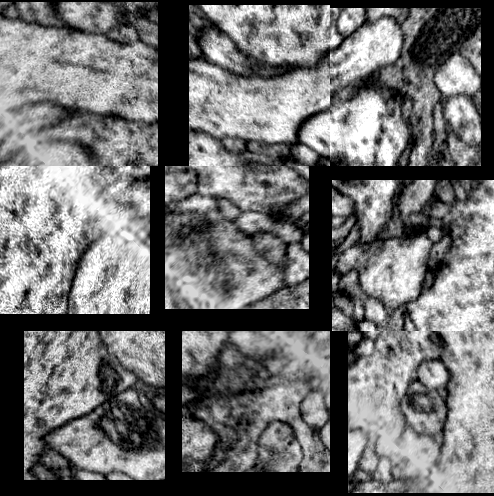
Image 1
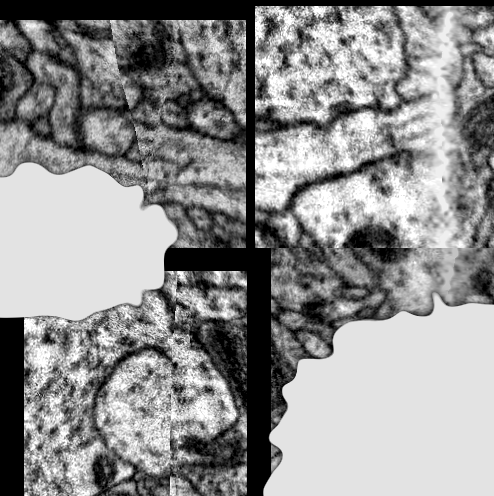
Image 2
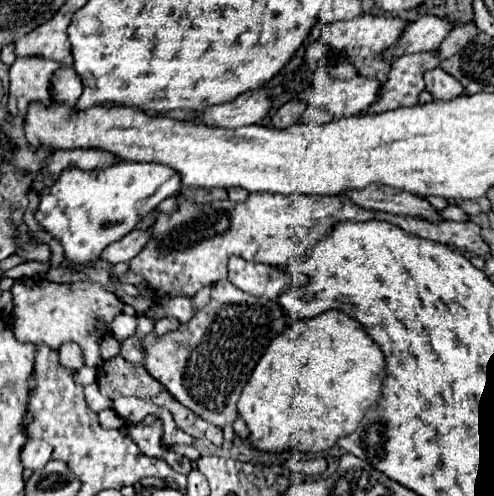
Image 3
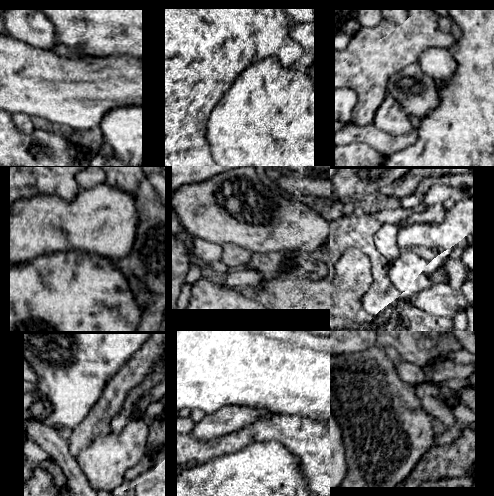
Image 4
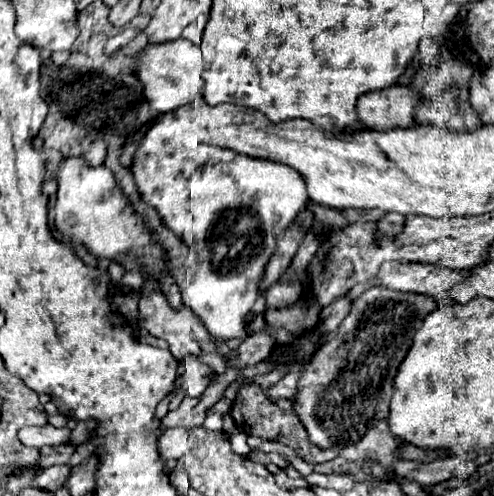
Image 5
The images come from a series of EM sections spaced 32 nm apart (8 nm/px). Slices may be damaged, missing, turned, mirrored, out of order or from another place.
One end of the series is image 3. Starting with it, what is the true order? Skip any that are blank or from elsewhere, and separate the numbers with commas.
3, 1, 2, 4, 5

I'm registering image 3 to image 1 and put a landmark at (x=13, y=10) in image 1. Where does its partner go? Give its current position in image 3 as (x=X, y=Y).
(x=424, y=92)

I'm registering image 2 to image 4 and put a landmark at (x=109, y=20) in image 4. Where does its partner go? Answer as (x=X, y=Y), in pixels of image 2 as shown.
(x=280, y=88)

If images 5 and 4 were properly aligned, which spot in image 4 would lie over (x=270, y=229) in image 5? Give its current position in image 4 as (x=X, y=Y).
(x=133, y=160)

